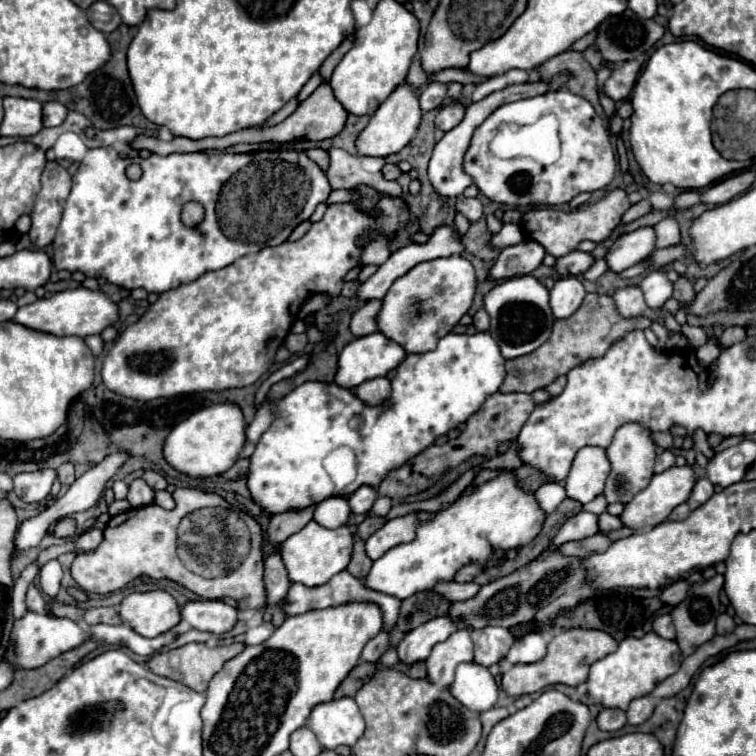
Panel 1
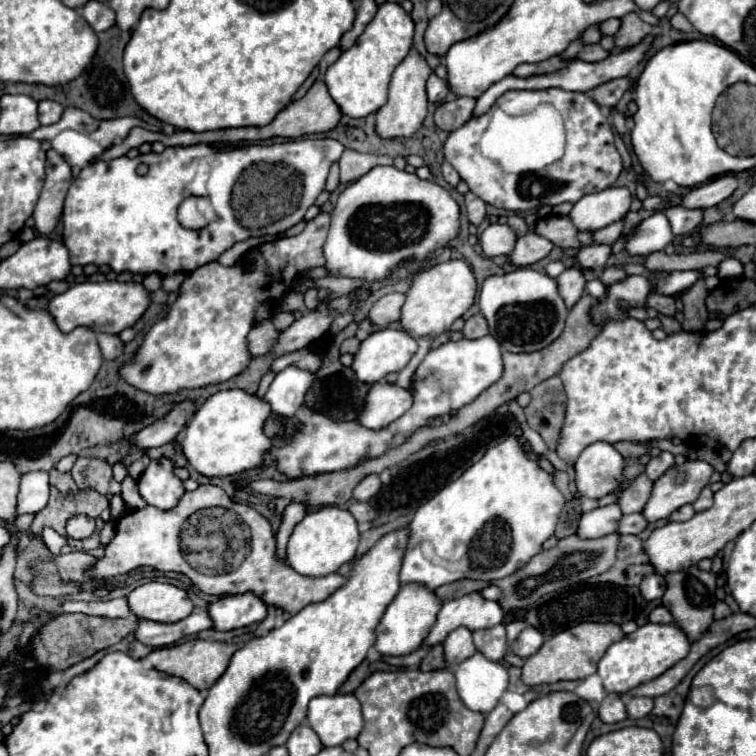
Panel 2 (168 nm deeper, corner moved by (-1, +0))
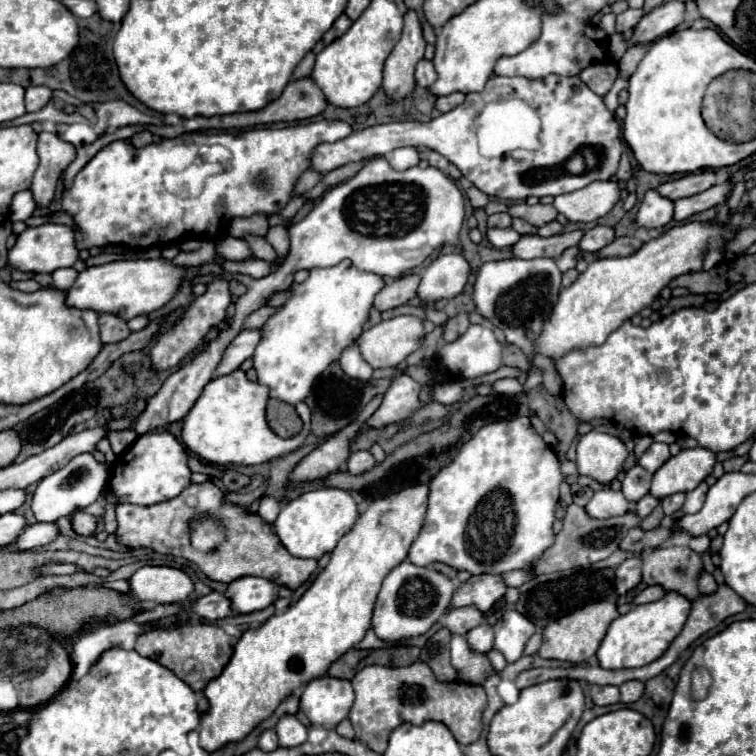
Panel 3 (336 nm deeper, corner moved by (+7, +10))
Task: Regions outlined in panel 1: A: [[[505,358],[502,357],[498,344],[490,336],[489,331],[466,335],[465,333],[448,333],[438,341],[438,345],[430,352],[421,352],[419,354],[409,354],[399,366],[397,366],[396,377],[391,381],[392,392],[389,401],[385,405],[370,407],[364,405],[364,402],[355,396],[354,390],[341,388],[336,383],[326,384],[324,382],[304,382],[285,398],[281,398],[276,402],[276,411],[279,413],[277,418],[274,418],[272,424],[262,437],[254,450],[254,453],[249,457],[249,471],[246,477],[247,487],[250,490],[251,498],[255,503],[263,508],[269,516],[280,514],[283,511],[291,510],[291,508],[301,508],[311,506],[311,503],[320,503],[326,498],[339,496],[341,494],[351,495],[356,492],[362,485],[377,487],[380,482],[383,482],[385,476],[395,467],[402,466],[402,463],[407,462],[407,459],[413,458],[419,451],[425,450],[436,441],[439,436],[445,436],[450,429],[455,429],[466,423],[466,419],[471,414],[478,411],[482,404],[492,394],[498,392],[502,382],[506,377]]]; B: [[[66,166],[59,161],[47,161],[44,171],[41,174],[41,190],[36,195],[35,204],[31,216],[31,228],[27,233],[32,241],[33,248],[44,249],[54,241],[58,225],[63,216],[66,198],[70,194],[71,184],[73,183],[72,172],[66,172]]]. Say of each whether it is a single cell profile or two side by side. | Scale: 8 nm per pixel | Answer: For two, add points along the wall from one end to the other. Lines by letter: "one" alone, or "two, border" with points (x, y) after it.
A: one
B: one

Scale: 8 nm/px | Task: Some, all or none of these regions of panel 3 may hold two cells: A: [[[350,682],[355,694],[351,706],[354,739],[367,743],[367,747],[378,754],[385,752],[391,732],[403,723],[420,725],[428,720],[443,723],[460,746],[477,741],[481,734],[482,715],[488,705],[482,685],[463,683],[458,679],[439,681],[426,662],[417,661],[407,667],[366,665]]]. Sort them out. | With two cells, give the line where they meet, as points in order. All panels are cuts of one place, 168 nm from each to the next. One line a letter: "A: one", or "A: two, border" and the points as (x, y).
A: one

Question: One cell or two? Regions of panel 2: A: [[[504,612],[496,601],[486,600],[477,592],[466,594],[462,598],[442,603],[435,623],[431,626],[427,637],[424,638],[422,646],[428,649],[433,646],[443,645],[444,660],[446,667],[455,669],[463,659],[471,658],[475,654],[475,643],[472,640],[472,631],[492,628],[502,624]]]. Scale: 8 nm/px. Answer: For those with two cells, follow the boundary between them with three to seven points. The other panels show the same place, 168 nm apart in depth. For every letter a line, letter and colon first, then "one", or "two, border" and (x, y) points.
A: two, border (472, 630), (463, 625), (456, 627), (444, 638), (442, 644)

